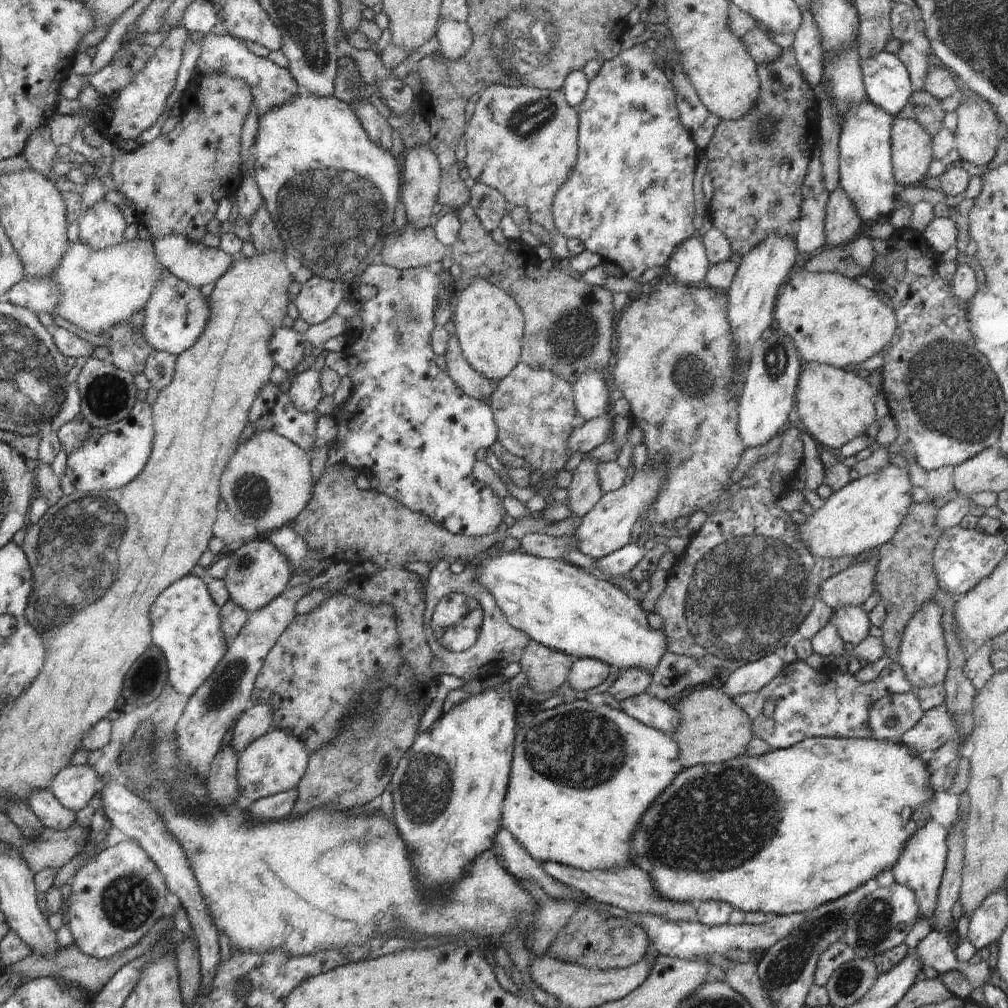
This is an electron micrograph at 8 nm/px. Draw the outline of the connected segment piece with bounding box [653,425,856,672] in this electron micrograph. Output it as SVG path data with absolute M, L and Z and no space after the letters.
M787 425L784 428L782 445L778 452L765 460L756 462L756 464L750 468L746 477L749 479L752 477L756 481L756 484L752 487L744 487L737 493L734 493L728 510L723 514L717 514L716 510L711 510L711 515L706 517L706 520L703 522L700 530L692 534L692 537L689 538L687 547L682 554L676 558L676 563L668 571L666 588L660 598L658 598L653 612L660 614L664 620L662 630L667 634L667 645L669 646L670 652L674 652L677 655L688 655L704 666L728 668L728 670L732 672L738 667L747 665L748 663L753 663L754 661L764 658L766 655L772 655L776 652L780 652L786 646L794 648L797 642L804 639L803 636L800 636L798 628L803 619L806 618L809 610L813 607L813 602L816 598L818 598L821 584L836 573L846 570L852 565L852 562L856 560L856 557L848 555L840 558L830 557L823 559L814 556L811 553L811 550L807 547L807 544L803 541L803 538L799 535L797 527L798 516L786 512L779 505L779 498L786 494L788 488L793 488L791 480L795 477L803 462L804 456L801 435L802 431L793 425Z

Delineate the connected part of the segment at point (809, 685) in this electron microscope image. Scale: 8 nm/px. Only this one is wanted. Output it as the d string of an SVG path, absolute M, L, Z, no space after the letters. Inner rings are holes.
M794 661L784 665L781 671L762 690L757 693L746 693L736 697L733 701L751 718L754 737L762 739L773 749L785 749L810 737L872 739L874 733L868 722L871 706L884 695L908 693L910 690L912 690L912 685L908 682L898 662L888 663L873 681L860 684L855 675L851 675L849 672L840 673L832 666L831 662L825 668L816 670L804 661ZM766 700L774 700L775 711L772 717L765 717L762 713Z

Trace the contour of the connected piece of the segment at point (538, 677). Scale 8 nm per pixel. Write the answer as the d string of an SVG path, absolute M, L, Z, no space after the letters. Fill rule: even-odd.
M531 640L524 649L519 664L532 690L550 692L567 683L570 667L576 659Z

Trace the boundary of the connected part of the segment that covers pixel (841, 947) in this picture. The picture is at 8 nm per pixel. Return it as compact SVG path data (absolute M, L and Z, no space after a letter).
M838 939L819 954L814 982L818 986L824 987L835 970L854 958L854 951L845 943L845 940Z

